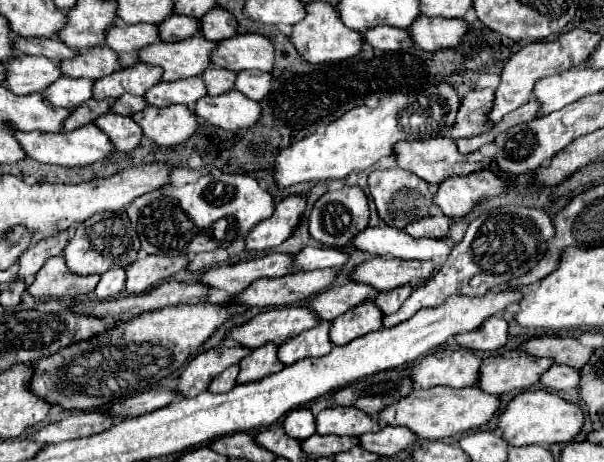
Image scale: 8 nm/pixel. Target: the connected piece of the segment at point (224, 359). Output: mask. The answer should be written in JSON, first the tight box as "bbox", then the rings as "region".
{"bbox":[175,344,251,398],"region":[[[231,344],[231,346],[219,346],[219,348],[211,348],[203,354],[197,354],[189,362],[189,366],[183,370],[183,374],[179,376],[179,384],[177,384],[175,392],[183,398],[191,398],[191,396],[205,392],[217,374],[221,374],[231,364],[239,362],[249,352],[251,350],[247,350],[239,344]]]}

